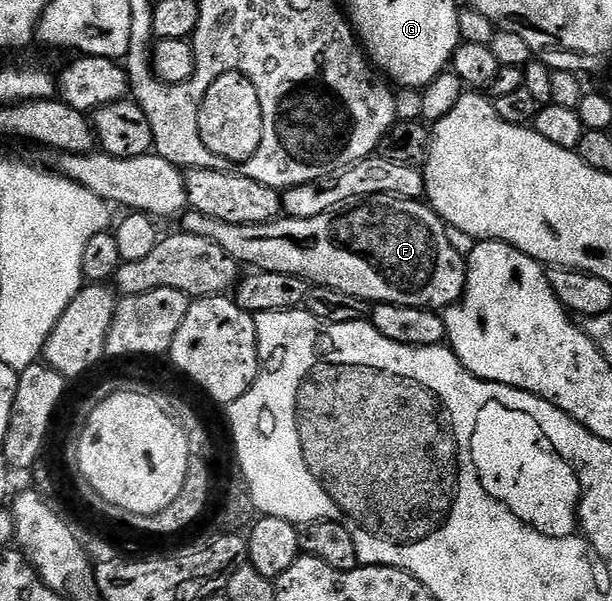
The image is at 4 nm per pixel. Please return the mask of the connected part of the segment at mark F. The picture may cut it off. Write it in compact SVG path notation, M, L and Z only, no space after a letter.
M376 194L349 206L339 206L332 212L316 214L316 218L286 216L259 224L229 224L193 210L187 211L184 219L185 231L224 246L224 250L228 250L239 265L260 272L296 274L310 281L311 285L332 286L332 290L344 290L344 294L352 294L361 300L446 310L462 299L466 288L465 259L452 246L452 242L448 242L446 221L422 200Z

